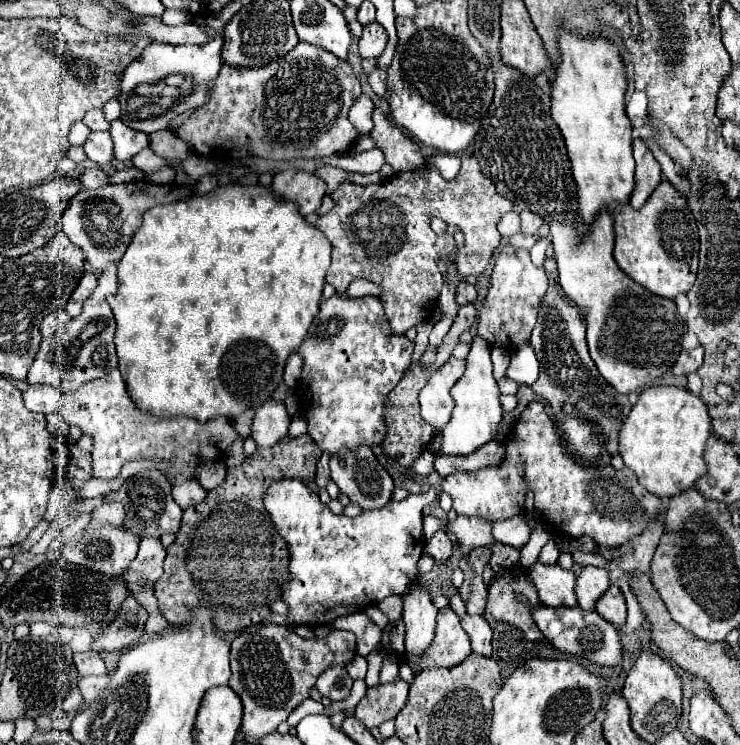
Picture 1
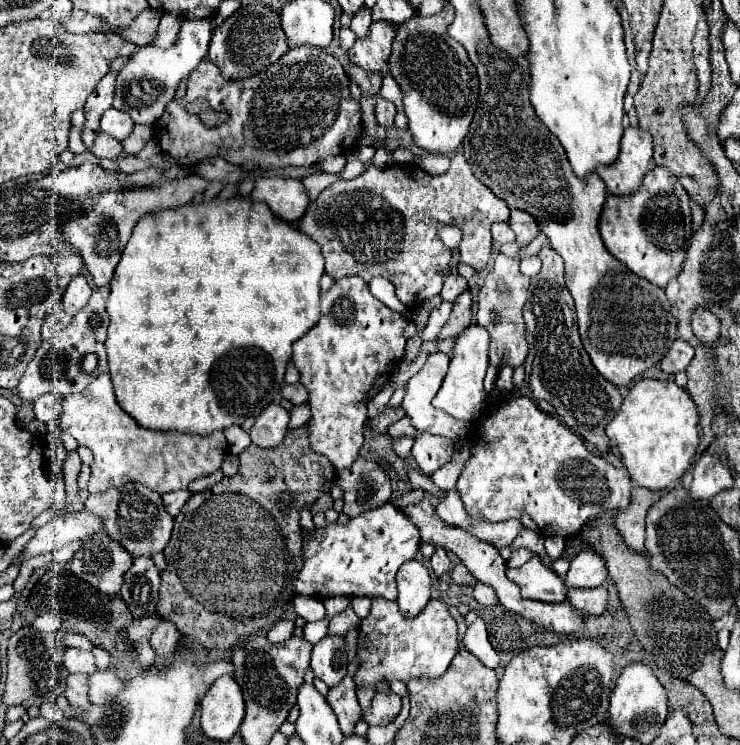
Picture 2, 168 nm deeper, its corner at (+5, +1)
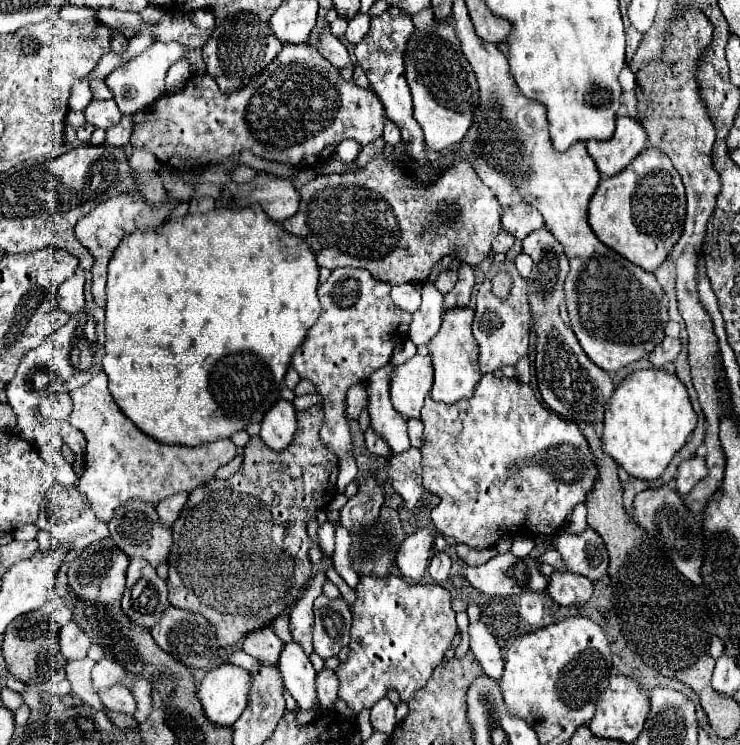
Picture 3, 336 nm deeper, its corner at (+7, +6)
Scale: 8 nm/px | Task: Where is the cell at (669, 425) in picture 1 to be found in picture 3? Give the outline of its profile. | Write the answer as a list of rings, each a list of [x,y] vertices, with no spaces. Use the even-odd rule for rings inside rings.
[[[656,368],[638,370],[622,380],[606,406],[602,448],[630,476],[640,480],[658,480],[694,432],[696,422],[696,412],[678,376]]]

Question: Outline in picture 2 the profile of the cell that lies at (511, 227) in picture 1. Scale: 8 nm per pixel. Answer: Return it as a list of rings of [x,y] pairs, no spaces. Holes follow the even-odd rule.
[[[494,223],[492,225],[492,239],[496,245],[502,245],[502,243],[512,243],[516,241],[516,235],[514,231],[510,229],[508,223]]]

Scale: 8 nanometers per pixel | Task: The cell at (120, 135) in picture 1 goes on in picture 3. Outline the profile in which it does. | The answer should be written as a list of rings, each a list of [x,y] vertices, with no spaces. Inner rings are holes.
[[[92,100],[88,104],[88,108],[84,110],[84,116],[96,128],[108,130],[108,128],[112,128],[114,124],[120,122],[122,112],[118,110],[118,106],[116,106],[114,100],[104,100],[104,102],[102,100]]]

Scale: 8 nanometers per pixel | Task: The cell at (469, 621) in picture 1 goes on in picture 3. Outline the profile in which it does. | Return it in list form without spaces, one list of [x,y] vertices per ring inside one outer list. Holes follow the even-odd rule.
[[[484,622],[470,624],[468,634],[470,634],[470,652],[480,662],[484,674],[490,676],[490,678],[494,678],[494,680],[498,680],[502,676],[504,660],[502,660],[500,646],[498,646],[496,638],[488,632],[488,628],[484,626]]]

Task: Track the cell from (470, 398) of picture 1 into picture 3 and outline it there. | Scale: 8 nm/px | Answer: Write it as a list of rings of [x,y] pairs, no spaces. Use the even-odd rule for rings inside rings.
[[[454,308],[444,312],[440,332],[430,340],[430,354],[434,364],[434,386],[432,386],[432,400],[436,402],[458,402],[464,398],[474,396],[474,388],[482,378],[478,370],[478,342],[472,336],[472,308]]]

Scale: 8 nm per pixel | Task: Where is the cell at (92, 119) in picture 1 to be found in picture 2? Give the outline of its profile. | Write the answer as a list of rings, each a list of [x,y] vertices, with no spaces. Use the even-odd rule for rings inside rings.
[[[108,71],[106,77],[102,77],[102,81],[98,83],[98,87],[94,89],[94,93],[88,97],[88,101],[84,105],[86,123],[84,123],[84,129],[82,129],[82,141],[84,141],[86,149],[90,149],[90,145],[94,143],[94,137],[98,133],[100,117],[112,107],[116,76],[116,71]]]

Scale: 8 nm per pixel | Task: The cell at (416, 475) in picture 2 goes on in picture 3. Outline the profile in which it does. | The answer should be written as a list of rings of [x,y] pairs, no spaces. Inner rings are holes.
[[[390,362],[384,368],[380,368],[380,372],[368,378],[368,394],[370,394],[368,412],[374,432],[378,432],[382,438],[388,440],[392,452],[400,454],[410,448],[410,440],[406,434],[404,418],[392,408],[390,402],[390,378],[394,370],[396,364]]]

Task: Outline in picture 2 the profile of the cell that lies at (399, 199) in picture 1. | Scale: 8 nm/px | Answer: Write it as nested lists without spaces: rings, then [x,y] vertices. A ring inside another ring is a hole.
[[[462,153],[452,157],[452,165],[444,175],[428,175],[420,167],[404,167],[392,163],[390,169],[378,169],[370,165],[356,179],[340,179],[326,187],[318,199],[310,201],[304,217],[298,223],[298,231],[312,237],[324,255],[326,273],[332,279],[342,279],[348,275],[358,275],[364,281],[372,277],[386,277],[394,283],[398,299],[406,307],[418,307],[424,299],[438,295],[442,289],[442,277],[450,273],[456,263],[452,257],[452,249],[448,249],[438,239],[438,229],[442,225],[456,225],[462,231],[462,241],[458,245],[458,263],[466,263],[476,271],[486,269],[492,251],[490,225],[496,221],[508,221],[510,209],[498,199],[482,181],[478,181],[468,161]]]

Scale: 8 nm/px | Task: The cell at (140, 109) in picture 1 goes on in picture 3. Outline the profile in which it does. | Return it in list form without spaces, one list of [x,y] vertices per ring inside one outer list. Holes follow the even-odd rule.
[[[154,42],[148,46],[140,56],[128,60],[126,64],[118,66],[108,78],[106,84],[114,92],[114,102],[118,104],[122,114],[136,114],[152,106],[160,96],[164,96],[164,78],[172,64],[186,56],[186,46],[180,42]]]

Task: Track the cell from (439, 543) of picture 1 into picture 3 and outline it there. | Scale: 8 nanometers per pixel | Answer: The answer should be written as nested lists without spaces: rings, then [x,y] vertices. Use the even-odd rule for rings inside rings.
[[[436,552],[432,562],[430,562],[430,568],[428,568],[428,574],[436,580],[436,582],[446,582],[450,578],[450,556],[444,554],[444,552]]]

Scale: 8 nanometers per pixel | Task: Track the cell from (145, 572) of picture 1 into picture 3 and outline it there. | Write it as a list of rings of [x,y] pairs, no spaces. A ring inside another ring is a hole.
[[[132,558],[126,574],[122,610],[134,624],[152,628],[168,604],[166,582],[156,574],[156,568],[146,560]]]

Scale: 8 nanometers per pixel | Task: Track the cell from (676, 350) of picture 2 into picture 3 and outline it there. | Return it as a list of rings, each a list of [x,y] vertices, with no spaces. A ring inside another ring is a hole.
[[[664,338],[662,344],[658,344],[650,356],[650,362],[656,366],[656,368],[664,368],[668,362],[674,362],[676,356],[680,354],[682,350],[682,342],[680,338]]]

